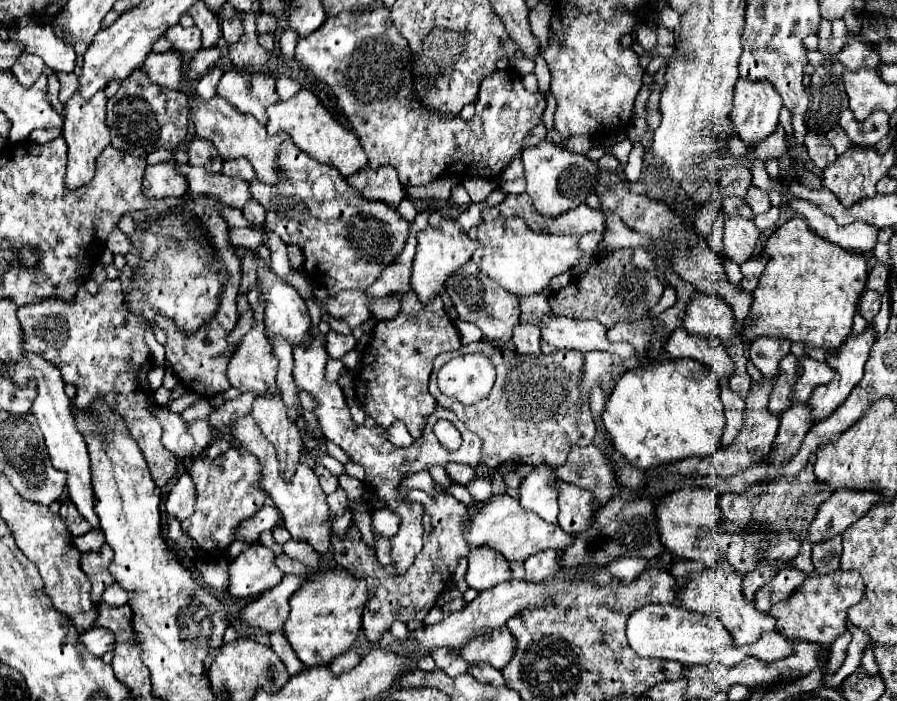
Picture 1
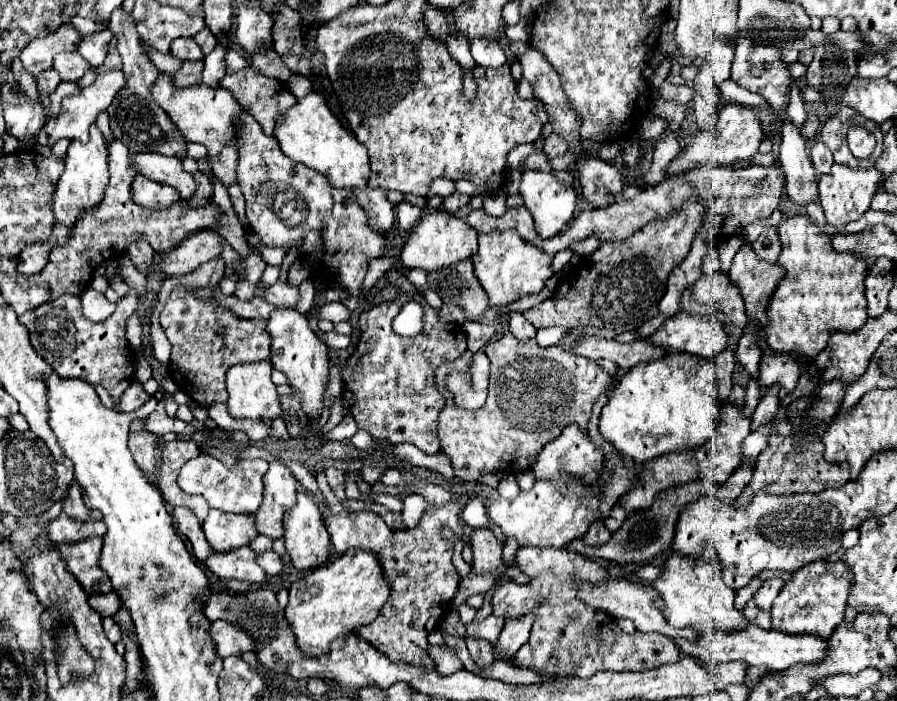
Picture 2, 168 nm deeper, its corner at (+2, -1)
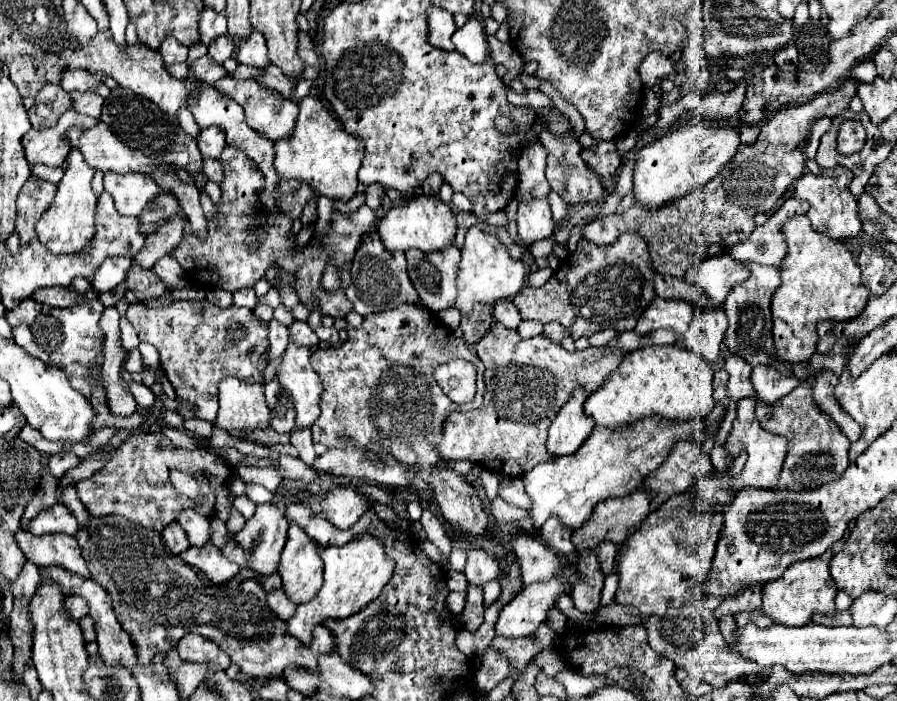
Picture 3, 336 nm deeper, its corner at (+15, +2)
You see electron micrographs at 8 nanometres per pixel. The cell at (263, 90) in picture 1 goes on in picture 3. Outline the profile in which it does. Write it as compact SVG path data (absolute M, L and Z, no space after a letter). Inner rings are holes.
M224 77L220 83L214 85L218 91L222 91L224 95L232 97L238 105L244 107L246 111L246 123L258 131L260 135L272 139L272 141L282 141L282 139L290 139L294 133L294 125L296 125L296 117L298 117L298 109L292 101L284 99L282 95L278 95L272 89L266 89L262 85L258 85L254 79L246 79L246 81L238 81L232 77Z

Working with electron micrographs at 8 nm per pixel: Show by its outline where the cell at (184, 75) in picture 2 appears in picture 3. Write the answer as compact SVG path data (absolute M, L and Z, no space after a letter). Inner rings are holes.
M202 57L202 59L198 59L198 61L194 63L194 73L196 73L198 81L208 83L208 85L218 83L220 79L224 79L224 77L228 75L226 69L222 67L222 63L212 61L210 57Z

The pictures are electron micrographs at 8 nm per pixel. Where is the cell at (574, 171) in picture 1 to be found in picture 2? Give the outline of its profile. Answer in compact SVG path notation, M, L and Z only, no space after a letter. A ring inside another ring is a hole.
M525 170L523 178L521 178L519 192L525 198L527 210L533 214L537 234L541 234L541 238L551 238L553 234L559 234L573 220L573 212L575 212L575 204L577 204L577 188L575 188L575 184L563 184L551 172Z

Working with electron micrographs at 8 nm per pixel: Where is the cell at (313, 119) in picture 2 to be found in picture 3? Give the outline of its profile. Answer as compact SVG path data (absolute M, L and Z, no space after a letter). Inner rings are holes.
M314 97L300 101L300 115L292 139L276 143L276 171L284 179L296 179L314 189L316 195L334 201L350 201L358 187L358 169L364 157L364 143L348 135L344 127L328 113L328 109Z

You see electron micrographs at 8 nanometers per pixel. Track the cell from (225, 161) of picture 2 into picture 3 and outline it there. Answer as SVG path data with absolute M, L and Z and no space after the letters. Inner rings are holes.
M208 127L198 137L198 147L204 157L220 157L220 151L226 147L226 133L220 127Z

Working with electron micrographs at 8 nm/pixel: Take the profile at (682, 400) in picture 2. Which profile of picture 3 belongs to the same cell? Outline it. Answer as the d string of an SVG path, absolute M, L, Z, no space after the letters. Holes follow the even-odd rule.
M662 345L642 347L626 353L624 361L612 371L602 387L592 391L584 403L584 413L600 427L620 429L642 417L668 417L688 421L692 417L706 417L714 409L712 399L712 369L694 351Z

